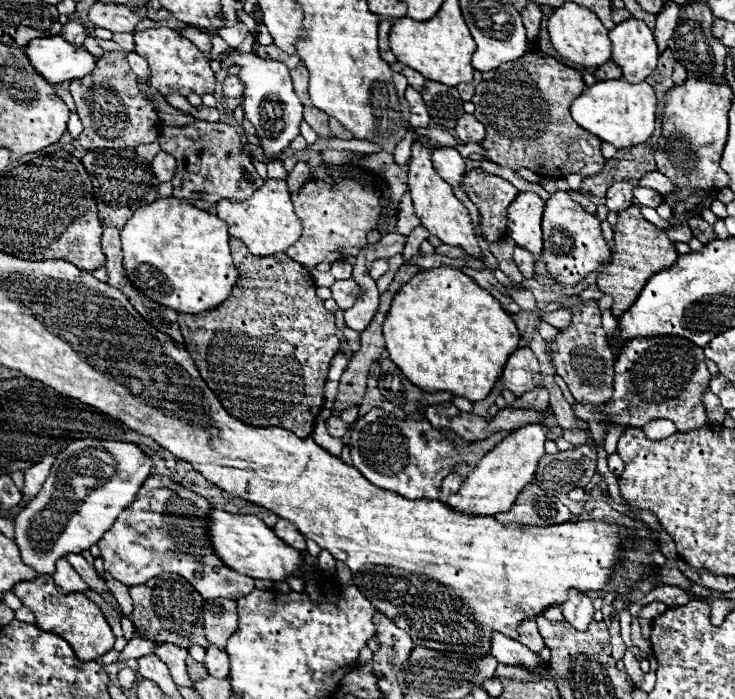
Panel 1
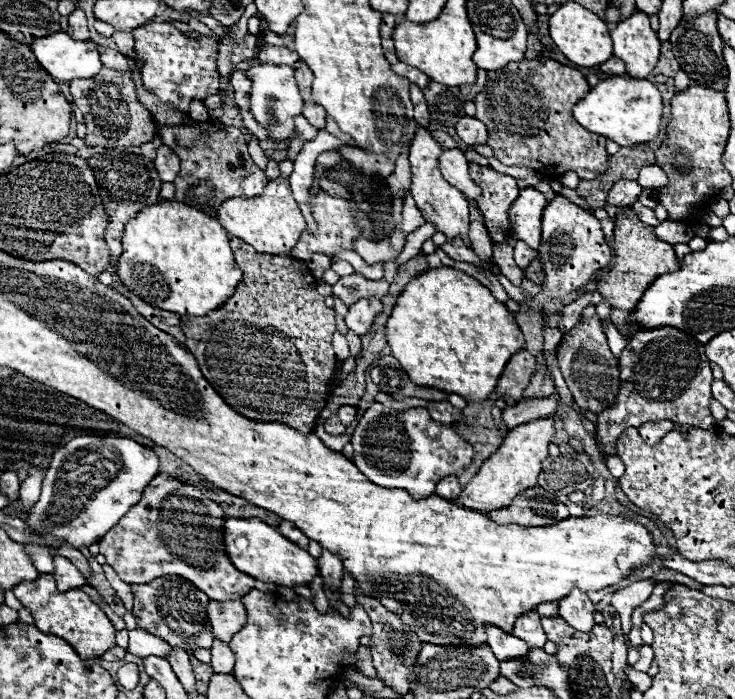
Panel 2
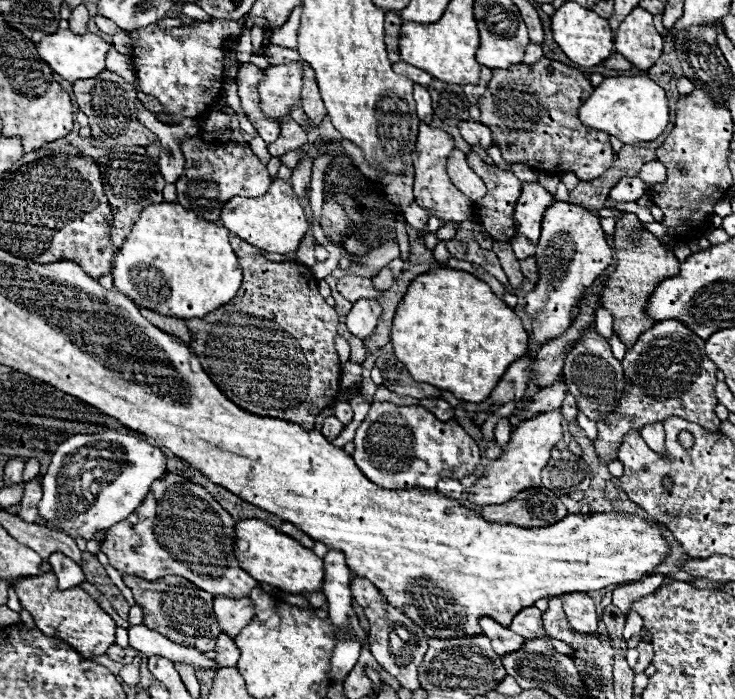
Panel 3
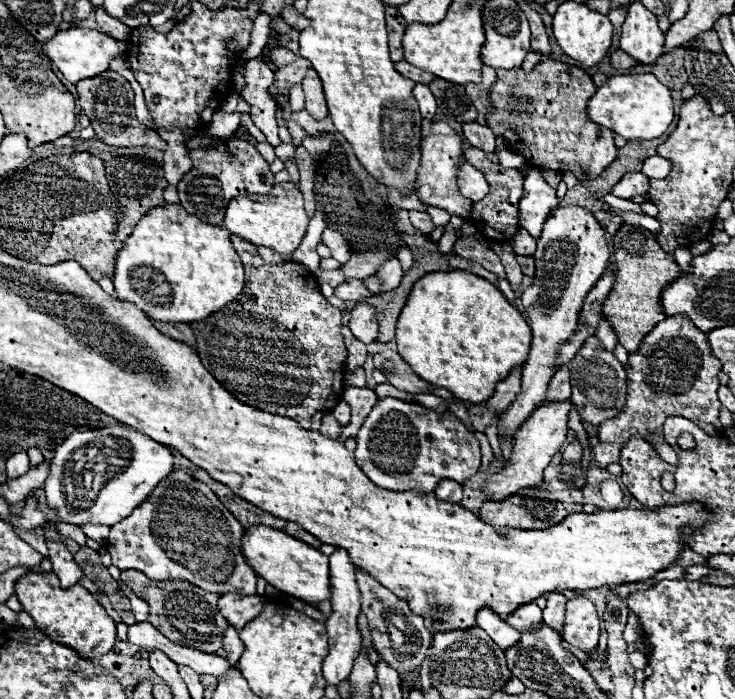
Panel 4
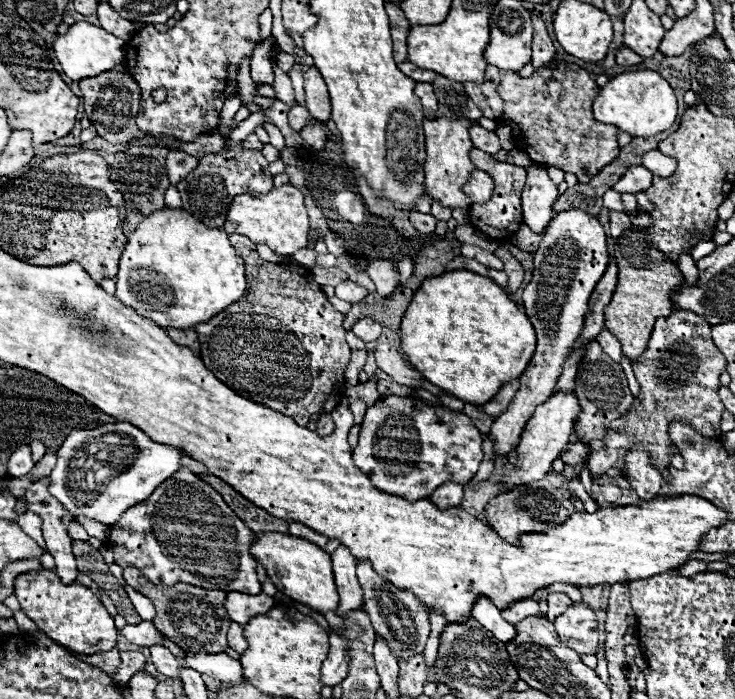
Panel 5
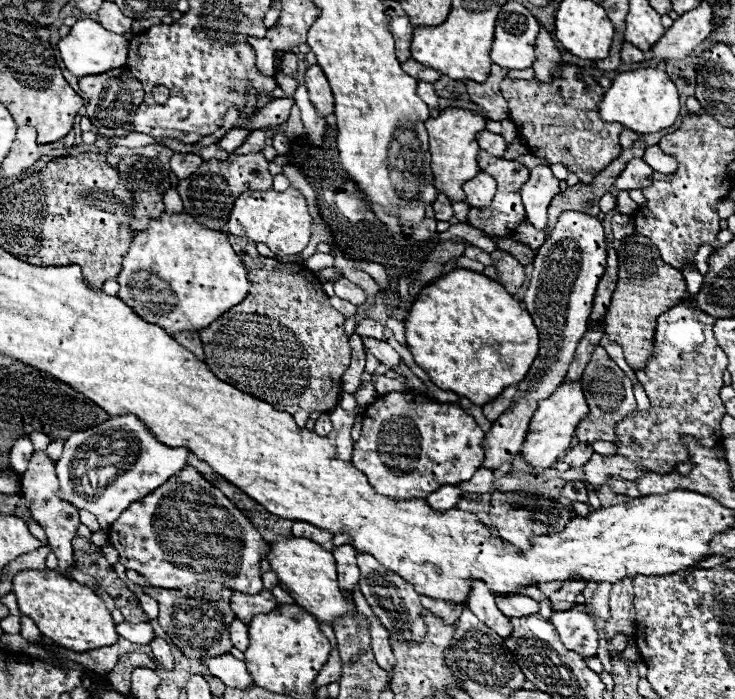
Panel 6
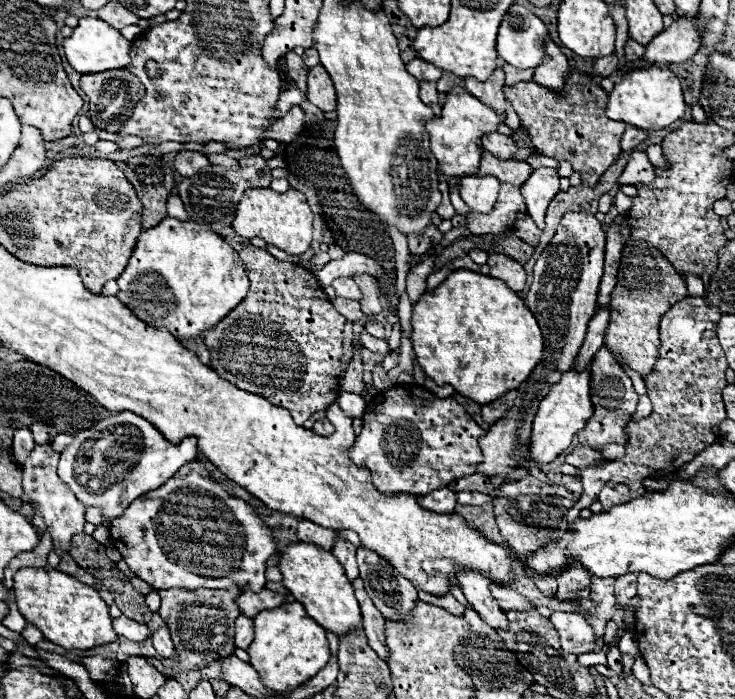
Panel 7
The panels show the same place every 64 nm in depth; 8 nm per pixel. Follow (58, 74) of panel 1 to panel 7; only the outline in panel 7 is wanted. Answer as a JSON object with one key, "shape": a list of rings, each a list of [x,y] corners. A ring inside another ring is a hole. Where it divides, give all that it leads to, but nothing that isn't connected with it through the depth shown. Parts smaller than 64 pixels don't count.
{"shape":[[[80,18],[80,24],[74,28],[74,34],[64,40],[64,50],[68,62],[80,74],[96,74],[106,70],[126,68],[130,62],[130,40],[122,36],[120,30],[112,28],[100,18]]]}

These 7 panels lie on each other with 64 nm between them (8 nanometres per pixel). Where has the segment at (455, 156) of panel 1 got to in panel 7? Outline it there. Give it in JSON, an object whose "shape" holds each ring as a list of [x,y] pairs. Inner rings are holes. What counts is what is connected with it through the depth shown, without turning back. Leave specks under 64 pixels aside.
{"shape":[[[466,176],[460,180],[460,196],[472,212],[488,212],[496,204],[500,182],[494,176]]]}

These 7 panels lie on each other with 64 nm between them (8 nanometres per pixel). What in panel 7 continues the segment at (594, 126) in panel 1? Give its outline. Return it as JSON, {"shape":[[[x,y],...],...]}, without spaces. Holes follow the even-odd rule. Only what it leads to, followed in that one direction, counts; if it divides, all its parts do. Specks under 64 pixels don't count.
{"shape":[[[652,66],[648,70],[632,70],[622,76],[622,80],[614,86],[614,90],[608,96],[606,116],[652,132],[652,130],[662,130],[672,122],[680,120],[684,116],[684,110],[686,102],[680,78],[668,68]]]}

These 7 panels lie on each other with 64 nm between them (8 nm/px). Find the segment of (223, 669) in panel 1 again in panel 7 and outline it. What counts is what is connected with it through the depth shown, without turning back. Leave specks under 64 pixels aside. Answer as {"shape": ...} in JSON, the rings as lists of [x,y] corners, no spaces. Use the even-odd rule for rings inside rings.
{"shape":[[[240,616],[236,620],[236,634],[234,634],[236,646],[246,650],[250,646],[250,642],[254,640],[254,620],[248,616]]]}

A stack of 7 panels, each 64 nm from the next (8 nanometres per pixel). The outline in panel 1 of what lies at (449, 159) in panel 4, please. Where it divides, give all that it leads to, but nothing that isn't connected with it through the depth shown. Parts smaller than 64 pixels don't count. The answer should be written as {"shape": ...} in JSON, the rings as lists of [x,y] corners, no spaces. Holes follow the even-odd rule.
{"shape":[[[414,140],[414,144],[412,144],[412,158],[410,158],[410,170],[408,170],[408,190],[412,194],[416,216],[422,220],[422,226],[426,226],[430,230],[430,234],[438,236],[444,244],[460,246],[470,256],[478,258],[480,248],[478,248],[478,240],[472,230],[470,214],[466,210],[466,206],[454,196],[452,186],[436,174],[432,160],[430,160],[432,150],[434,150],[434,146],[430,146],[428,142],[422,142],[422,140]]]}

